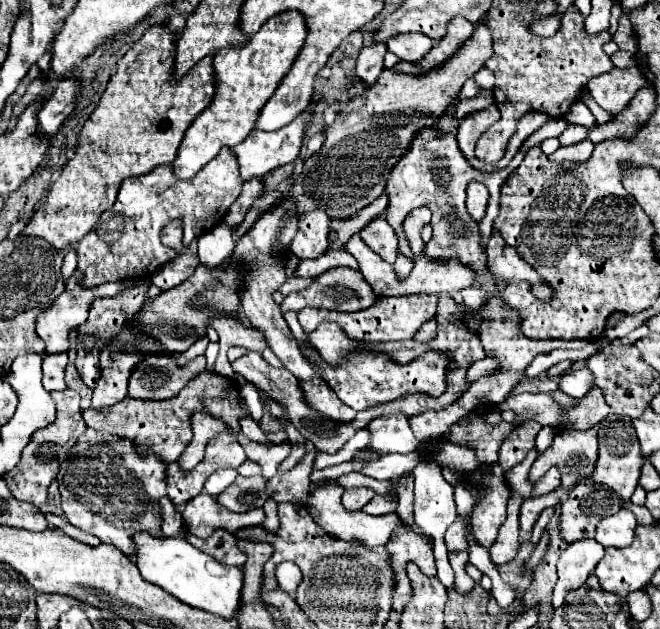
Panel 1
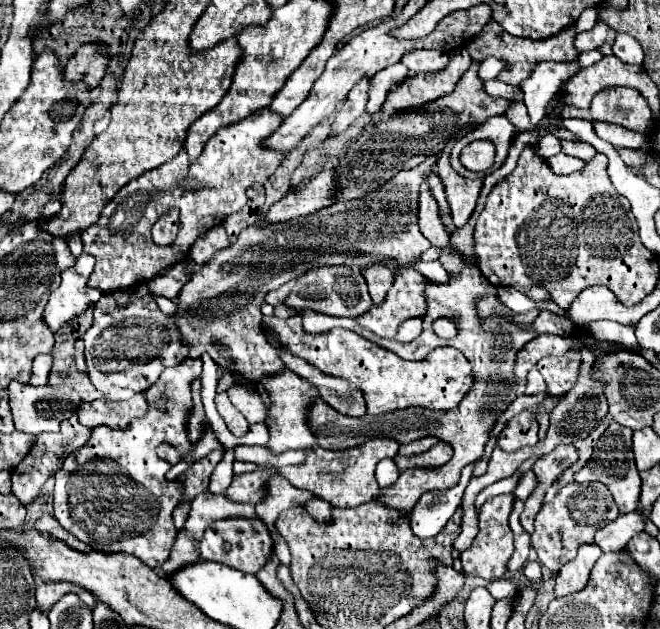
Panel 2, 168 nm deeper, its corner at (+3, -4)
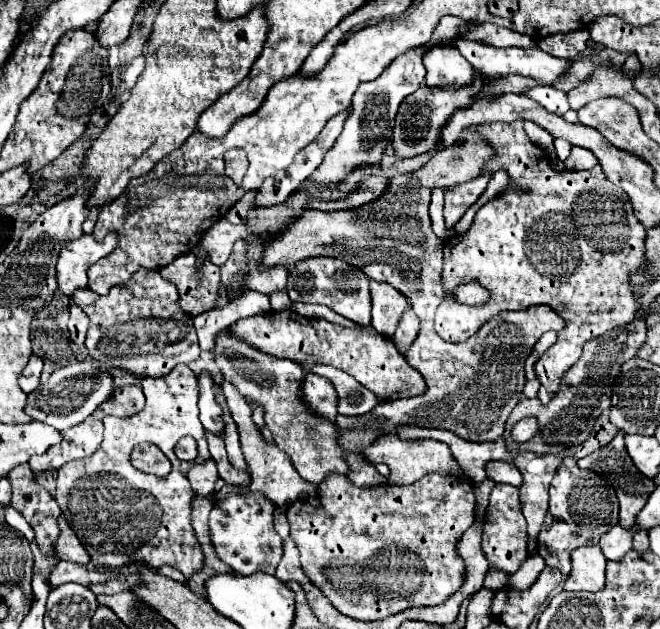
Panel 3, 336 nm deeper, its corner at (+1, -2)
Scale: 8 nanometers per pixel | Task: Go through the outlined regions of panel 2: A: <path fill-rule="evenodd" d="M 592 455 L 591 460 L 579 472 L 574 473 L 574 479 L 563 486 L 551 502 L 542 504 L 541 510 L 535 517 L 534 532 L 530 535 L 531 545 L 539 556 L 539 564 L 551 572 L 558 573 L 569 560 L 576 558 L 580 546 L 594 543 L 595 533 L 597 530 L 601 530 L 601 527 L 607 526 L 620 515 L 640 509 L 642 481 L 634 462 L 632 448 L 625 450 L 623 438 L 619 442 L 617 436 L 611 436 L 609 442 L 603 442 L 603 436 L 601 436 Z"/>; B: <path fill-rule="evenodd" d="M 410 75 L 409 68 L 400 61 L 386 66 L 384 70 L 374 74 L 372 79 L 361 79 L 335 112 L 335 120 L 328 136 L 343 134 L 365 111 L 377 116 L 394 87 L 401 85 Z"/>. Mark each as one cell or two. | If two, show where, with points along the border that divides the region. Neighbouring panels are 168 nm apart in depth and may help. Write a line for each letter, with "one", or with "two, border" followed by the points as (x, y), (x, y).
A: two, border (573, 480), (580, 482), (595, 480), (602, 483), (612, 496), (620, 514)
B: two, border (370, 79), (365, 104), (366, 110)

